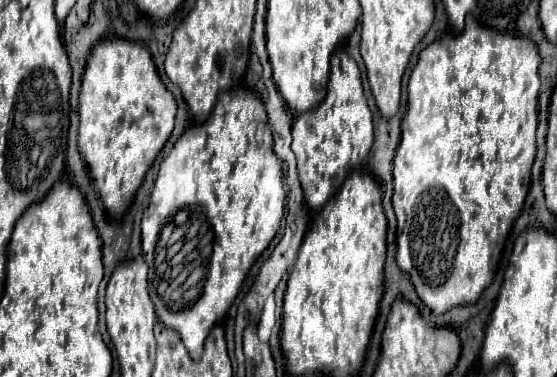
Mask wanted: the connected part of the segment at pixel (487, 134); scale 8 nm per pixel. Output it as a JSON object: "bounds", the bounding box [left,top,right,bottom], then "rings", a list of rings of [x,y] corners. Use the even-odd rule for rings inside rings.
{"bounds":[394,16,540,314],"rings":[[[468,16],[466,20],[466,30],[460,36],[444,36],[430,46],[426,46],[420,52],[418,64],[414,66],[408,82],[408,110],[402,120],[402,140],[396,150],[394,158],[394,212],[398,218],[398,230],[396,230],[396,244],[398,244],[398,266],[402,272],[410,274],[410,280],[414,284],[414,290],[418,298],[434,312],[434,314],[444,314],[450,308],[456,306],[466,306],[474,304],[482,292],[492,284],[494,272],[496,272],[499,262],[499,253],[504,248],[506,236],[512,230],[514,220],[518,218],[528,188],[530,188],[530,168],[534,164],[536,156],[536,126],[538,126],[538,90],[540,90],[540,78],[538,78],[538,48],[534,42],[518,36],[506,36],[496,30],[486,30],[480,28],[478,22]]]}

